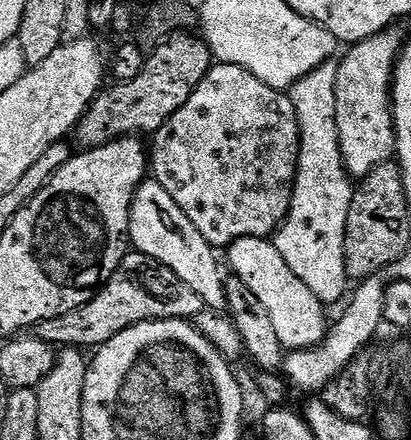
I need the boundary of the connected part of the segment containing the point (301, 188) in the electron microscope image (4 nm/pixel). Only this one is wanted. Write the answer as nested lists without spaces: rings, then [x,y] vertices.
[[[332,59],[317,66],[290,88],[301,144],[289,212],[275,232],[277,248],[283,253],[283,261],[287,261],[291,273],[295,273],[295,277],[299,277],[299,281],[326,305],[337,303],[341,298],[344,300],[347,295],[345,283],[348,284],[350,278],[345,271],[345,226],[355,190],[339,145],[335,102],[337,76],[338,62]]]

